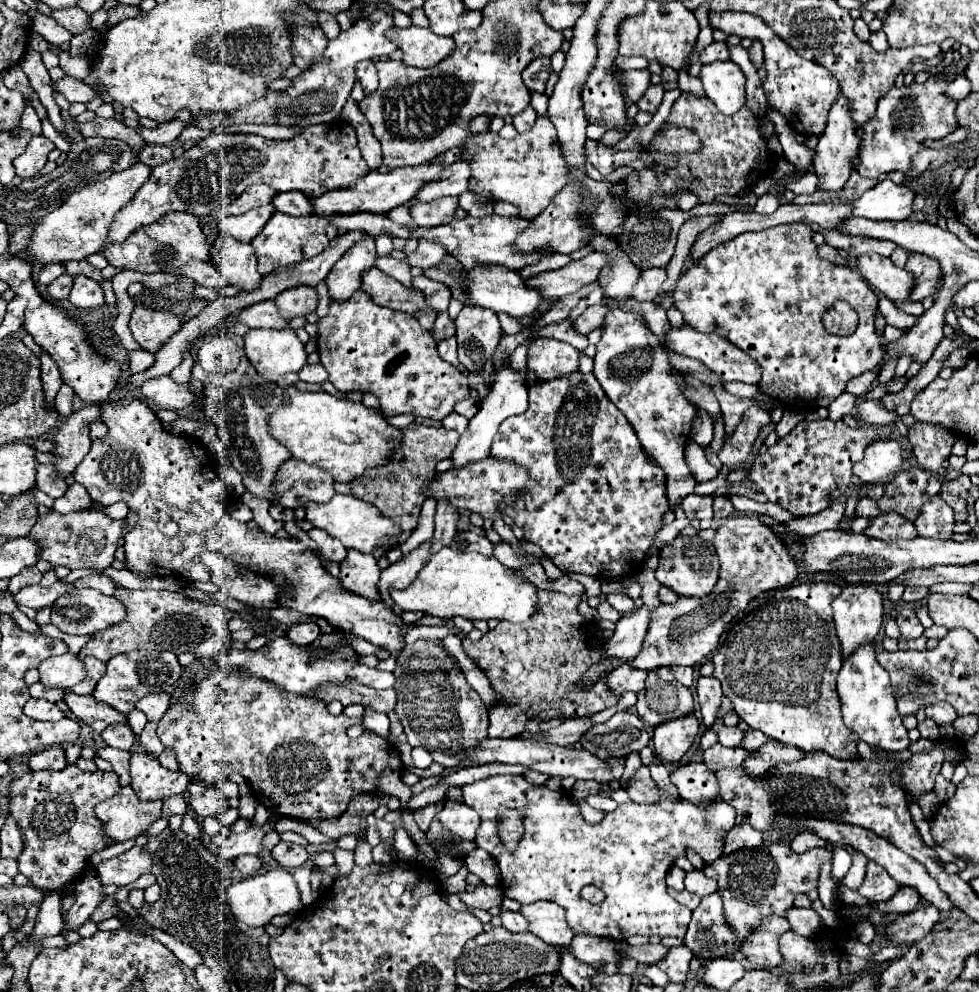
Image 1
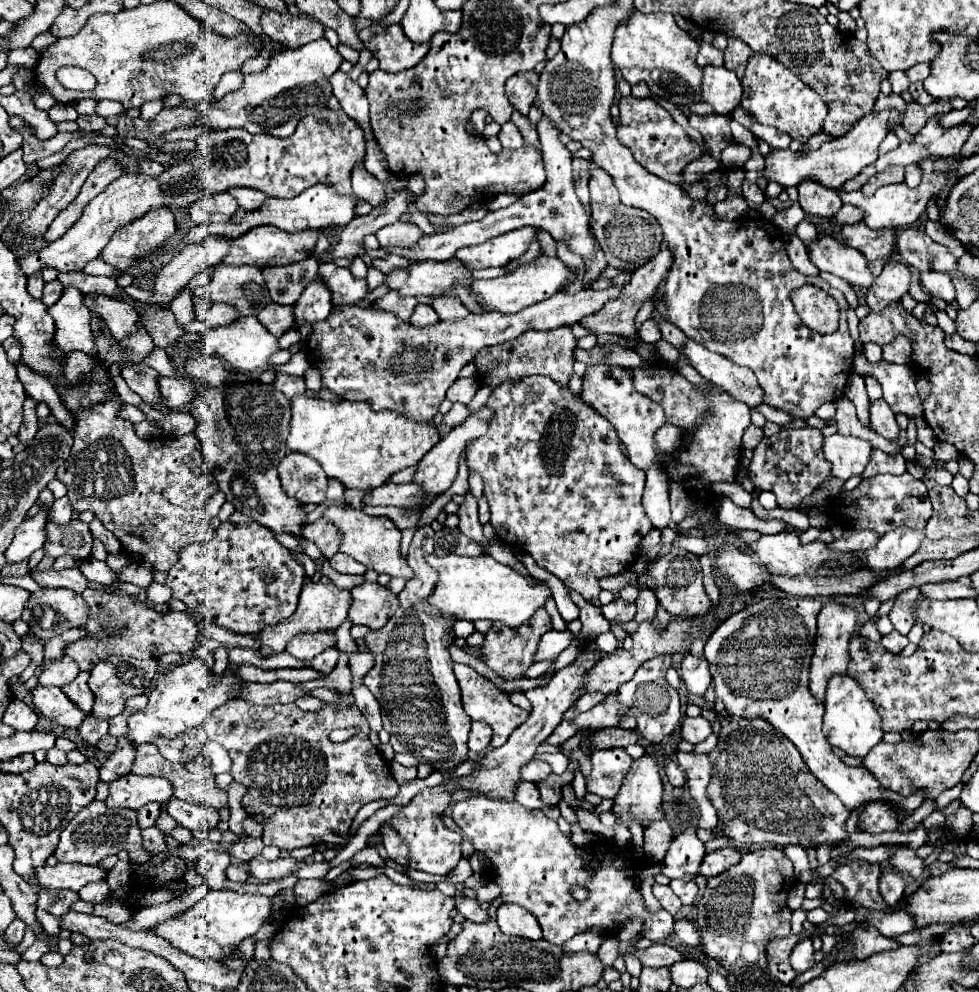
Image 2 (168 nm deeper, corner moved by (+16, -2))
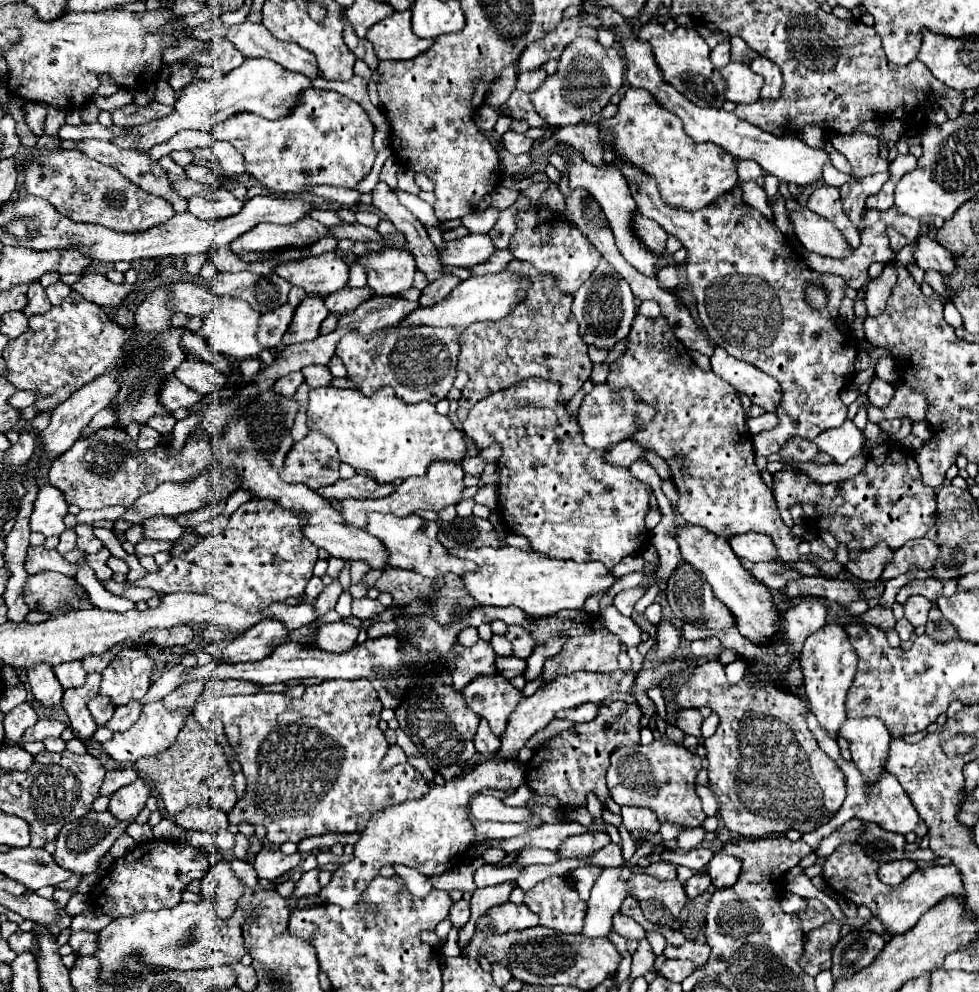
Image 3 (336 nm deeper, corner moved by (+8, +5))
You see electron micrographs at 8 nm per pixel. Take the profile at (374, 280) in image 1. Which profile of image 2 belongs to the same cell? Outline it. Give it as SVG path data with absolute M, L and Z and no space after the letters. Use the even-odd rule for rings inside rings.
M336 264L320 266L318 276L328 282L332 290L332 302L336 304L360 304L368 298L370 290L366 286L366 278L356 278L348 268L338 268Z

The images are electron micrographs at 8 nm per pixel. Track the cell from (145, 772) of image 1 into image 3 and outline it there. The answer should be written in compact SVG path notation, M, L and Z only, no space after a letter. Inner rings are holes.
M136 779L132 785L122 787L116 795L110 797L110 805L108 811L124 823L132 823L136 819L136 815L140 813L140 809L144 807L146 799L148 799L150 787L144 779Z

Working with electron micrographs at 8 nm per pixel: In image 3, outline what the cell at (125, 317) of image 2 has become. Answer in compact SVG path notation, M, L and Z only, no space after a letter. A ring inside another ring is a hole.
M88 271L76 283L70 285L72 291L82 295L86 301L92 301L100 307L116 307L120 305L126 295L132 291L132 285L116 285L110 283L102 273Z

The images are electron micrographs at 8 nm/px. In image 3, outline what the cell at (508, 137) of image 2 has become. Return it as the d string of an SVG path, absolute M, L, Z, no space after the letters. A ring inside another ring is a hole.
M506 131L502 135L502 143L504 143L504 149L510 151L512 155L528 153L532 147L532 139L528 139L526 135L520 135L520 133L512 133L512 131Z

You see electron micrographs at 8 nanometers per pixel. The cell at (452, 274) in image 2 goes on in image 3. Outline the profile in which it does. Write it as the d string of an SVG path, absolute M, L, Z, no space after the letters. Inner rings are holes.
M382 247L380 251L358 255L356 261L366 269L368 287L374 295L398 295L412 287L416 263L404 249Z

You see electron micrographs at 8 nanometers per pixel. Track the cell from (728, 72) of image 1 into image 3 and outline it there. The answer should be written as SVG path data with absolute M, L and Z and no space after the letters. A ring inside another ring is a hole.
M728 63L724 71L720 71L728 83L726 99L732 103L756 103L760 97L760 89L764 79L756 75L748 65Z

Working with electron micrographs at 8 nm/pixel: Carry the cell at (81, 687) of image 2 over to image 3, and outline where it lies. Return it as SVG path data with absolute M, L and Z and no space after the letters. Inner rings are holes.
M90 673L86 685L72 689L72 691L64 691L64 697L60 703L60 707L66 711L66 715L70 719L74 737L80 739L86 745L86 749L90 749L88 743L94 741L94 733L98 729L86 703L88 703L88 699L92 699L92 695L96 695L100 691L100 681L102 681L100 673Z

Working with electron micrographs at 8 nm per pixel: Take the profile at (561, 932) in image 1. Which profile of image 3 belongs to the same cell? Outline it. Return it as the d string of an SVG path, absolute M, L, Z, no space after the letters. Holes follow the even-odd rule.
M506 903L500 907L492 907L486 911L486 917L492 923L494 933L506 933L506 931L516 931L516 929L526 929L538 925L536 913L528 911L524 903Z

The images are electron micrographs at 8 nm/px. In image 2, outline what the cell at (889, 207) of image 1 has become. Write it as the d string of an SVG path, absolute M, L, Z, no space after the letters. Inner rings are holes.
M950 156L952 166L950 166L950 170L946 174L936 174L934 172L934 166L932 166L934 158L920 160L920 168L922 168L924 176L922 176L922 184L918 188L914 188L914 190L908 188L906 184L888 184L888 186L882 186L872 196L866 196L862 190L856 190L856 192L848 194L848 204L852 204L852 206L856 206L856 208L862 210L864 224L868 228L872 228L872 230L880 230L880 228L894 228L894 230L898 230L898 228L906 228L906 226L914 224L920 218L920 214L926 210L928 200L932 196L938 196L940 190L948 184L948 174L956 170L956 158L958 156Z

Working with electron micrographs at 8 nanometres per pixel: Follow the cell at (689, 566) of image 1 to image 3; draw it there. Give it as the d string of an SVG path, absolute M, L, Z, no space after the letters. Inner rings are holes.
M680 563L670 579L668 579L668 587L666 587L666 597L668 597L668 605L672 609L672 613L690 625L696 625L700 629L714 629L714 631L724 631L728 627L734 627L734 615L732 611L728 611L728 607L714 597L710 583L700 575L700 571L696 571L690 563Z

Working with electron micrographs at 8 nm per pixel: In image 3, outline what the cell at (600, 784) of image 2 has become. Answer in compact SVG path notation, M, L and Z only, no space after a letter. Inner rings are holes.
M656 739L650 745L622 747L612 753L608 767L610 797L622 805L650 809L658 823L674 823L680 827L700 827L706 819L700 797L696 795L696 775L702 769L700 757L684 745Z

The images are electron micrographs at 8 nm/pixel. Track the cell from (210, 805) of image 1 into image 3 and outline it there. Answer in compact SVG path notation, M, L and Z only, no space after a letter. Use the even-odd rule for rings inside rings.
M188 807L184 815L176 815L176 825L192 831L208 831L208 833L218 833L220 829L228 827L228 815L224 811L216 811L212 807L200 809L200 807Z

